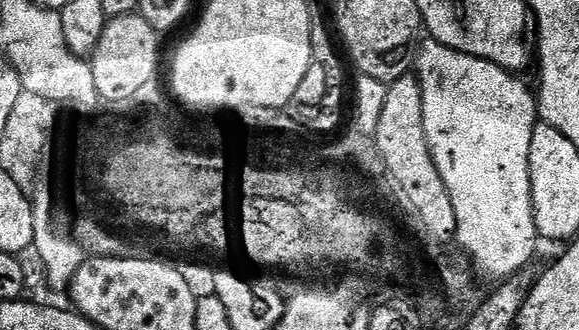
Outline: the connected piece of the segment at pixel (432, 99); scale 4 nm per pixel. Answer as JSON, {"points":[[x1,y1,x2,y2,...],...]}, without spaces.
{"points":[[426,39,421,53,415,56,415,75,421,81,421,97,423,98,423,130,427,134,427,146,431,150,431,158,447,186,447,194,451,194,451,206,455,206,455,218,457,219,456,243,462,252,473,262,474,269,485,276,490,276,493,282,500,282,515,273,522,271,525,264,533,256,533,251,539,245,537,227,533,217,533,199,531,198,531,178,529,177,529,155,531,154,531,134,539,123,539,109,537,96,529,93,527,85,521,81,520,75,509,72,506,68,495,66,495,62,475,58,471,54,463,54,454,48,448,48,438,40]]}

